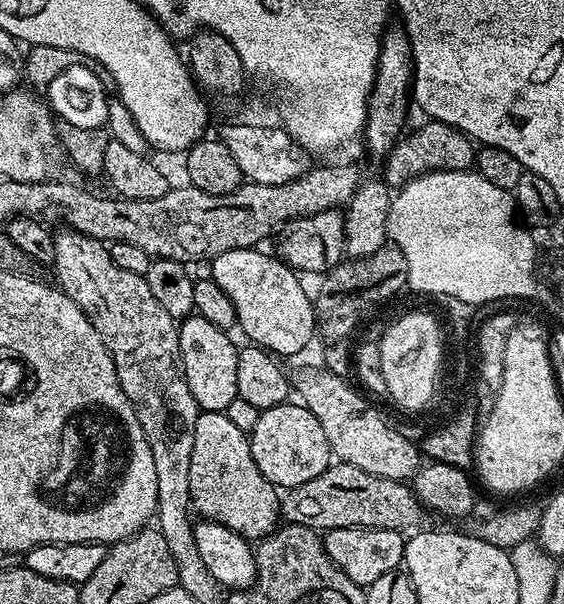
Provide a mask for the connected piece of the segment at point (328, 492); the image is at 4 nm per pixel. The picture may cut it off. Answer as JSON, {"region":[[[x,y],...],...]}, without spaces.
{"region":[[[341,461],[320,473],[320,477],[312,477],[312,481],[304,481],[304,485],[289,488],[281,496],[280,511],[286,523],[312,527],[319,533],[341,527],[367,527],[406,533],[417,528],[417,523],[424,516],[418,496],[405,482],[376,477],[372,473],[364,473],[364,469],[356,469],[356,465]]]}

